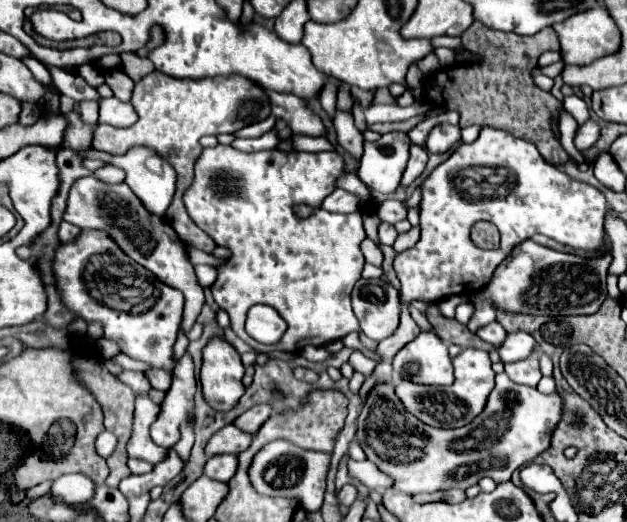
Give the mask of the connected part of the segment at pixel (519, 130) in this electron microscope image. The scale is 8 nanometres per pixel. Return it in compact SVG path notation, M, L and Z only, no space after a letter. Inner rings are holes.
M474 22L460 40L462 48L480 56L480 60L468 66L450 66L450 74L440 70L438 74L428 76L424 80L424 100L428 100L432 108L442 110L450 110L452 100L452 110L460 114L460 128L470 124L500 128L514 138L532 142L550 164L566 162L568 154L552 130L552 124L560 120L564 106L550 92L540 90L532 78L532 72L538 68L538 56L546 50L560 48L556 32L552 28L544 28L536 36L516 36L512 32L492 32L490 28Z

